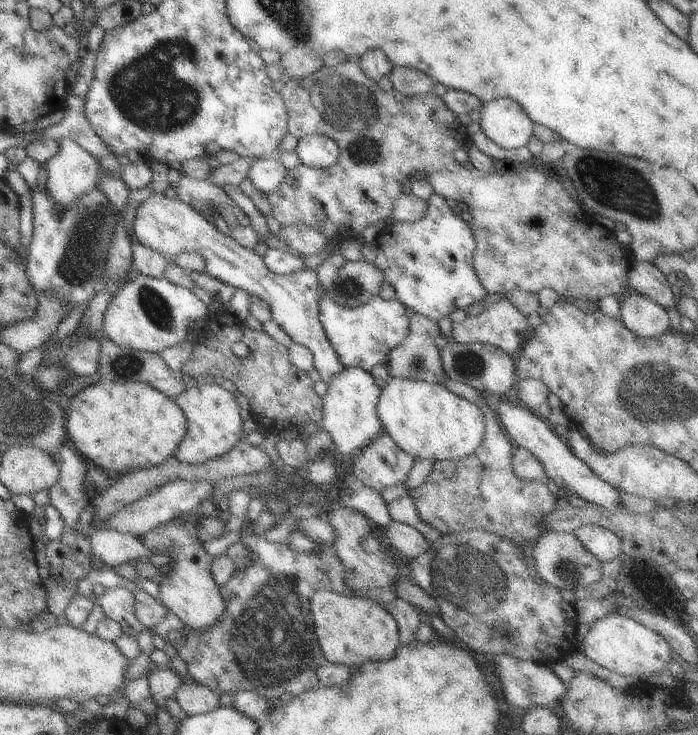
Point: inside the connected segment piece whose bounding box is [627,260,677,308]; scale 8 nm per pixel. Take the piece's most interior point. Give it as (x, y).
(645, 278)

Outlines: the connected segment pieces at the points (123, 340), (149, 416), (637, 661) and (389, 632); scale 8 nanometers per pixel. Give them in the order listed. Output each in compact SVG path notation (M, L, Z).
M140 275L120 288L112 298L104 315L103 332L118 346L160 354L166 348L182 344L190 333L194 334L208 318L208 312L207 304L192 289L166 278Z
M100 382L86 387L70 400L66 408L67 434L75 450L91 466L108 472L134 473L140 469L151 469L168 460L178 450L187 431L187 418L175 399L158 392L144 382L127 383Z
M605 614L604 618L594 622L581 642L584 655L588 658L616 674L635 679L662 673L672 659L673 649L661 634L620 614Z
M318 590L311 598L311 615L321 651L332 664L360 668L370 661L388 662L400 647L396 619L372 600Z

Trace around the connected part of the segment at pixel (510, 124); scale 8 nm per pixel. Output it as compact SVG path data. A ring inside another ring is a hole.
M497 98L487 102L481 109L482 132L505 149L526 146L532 136L534 123L516 100Z

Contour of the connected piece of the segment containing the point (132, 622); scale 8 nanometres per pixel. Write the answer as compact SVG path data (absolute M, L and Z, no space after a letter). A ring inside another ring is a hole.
M124 586L108 587L99 596L92 596L92 599L100 604L106 617L120 624L124 634L138 640L145 627L136 618L136 600L132 591Z

